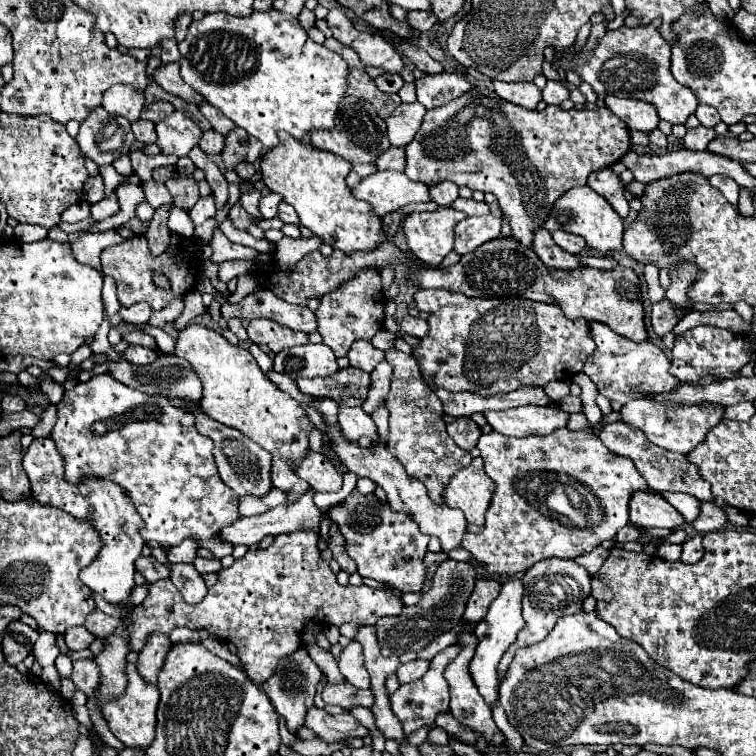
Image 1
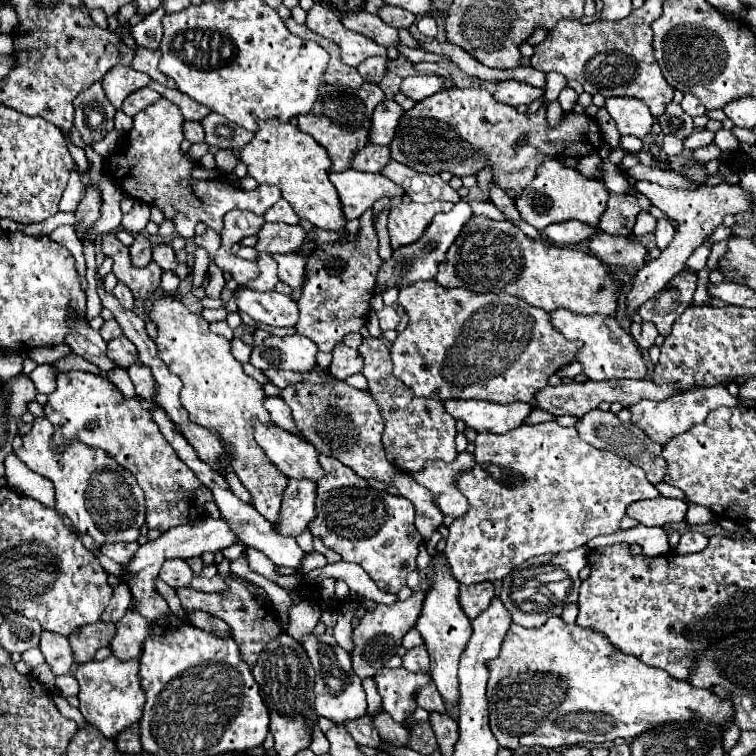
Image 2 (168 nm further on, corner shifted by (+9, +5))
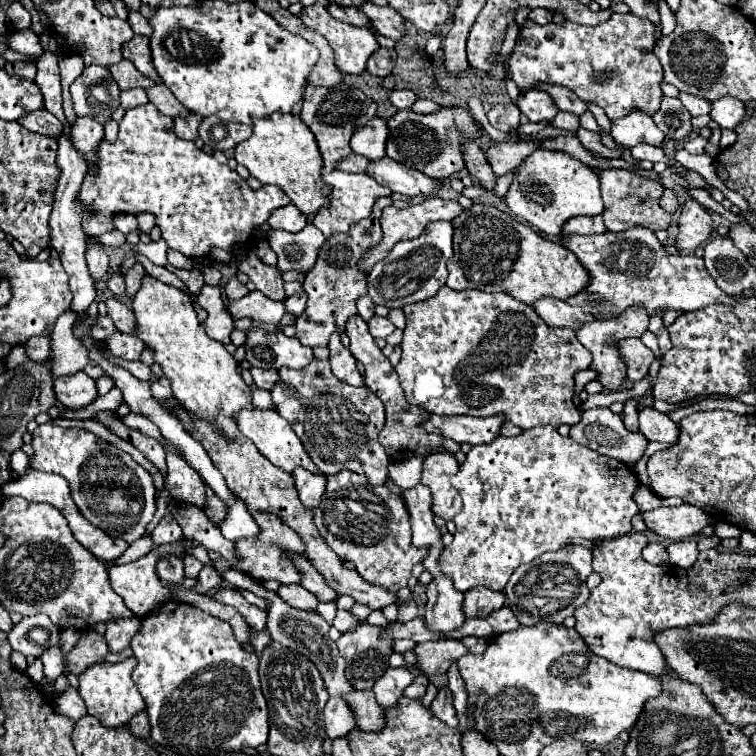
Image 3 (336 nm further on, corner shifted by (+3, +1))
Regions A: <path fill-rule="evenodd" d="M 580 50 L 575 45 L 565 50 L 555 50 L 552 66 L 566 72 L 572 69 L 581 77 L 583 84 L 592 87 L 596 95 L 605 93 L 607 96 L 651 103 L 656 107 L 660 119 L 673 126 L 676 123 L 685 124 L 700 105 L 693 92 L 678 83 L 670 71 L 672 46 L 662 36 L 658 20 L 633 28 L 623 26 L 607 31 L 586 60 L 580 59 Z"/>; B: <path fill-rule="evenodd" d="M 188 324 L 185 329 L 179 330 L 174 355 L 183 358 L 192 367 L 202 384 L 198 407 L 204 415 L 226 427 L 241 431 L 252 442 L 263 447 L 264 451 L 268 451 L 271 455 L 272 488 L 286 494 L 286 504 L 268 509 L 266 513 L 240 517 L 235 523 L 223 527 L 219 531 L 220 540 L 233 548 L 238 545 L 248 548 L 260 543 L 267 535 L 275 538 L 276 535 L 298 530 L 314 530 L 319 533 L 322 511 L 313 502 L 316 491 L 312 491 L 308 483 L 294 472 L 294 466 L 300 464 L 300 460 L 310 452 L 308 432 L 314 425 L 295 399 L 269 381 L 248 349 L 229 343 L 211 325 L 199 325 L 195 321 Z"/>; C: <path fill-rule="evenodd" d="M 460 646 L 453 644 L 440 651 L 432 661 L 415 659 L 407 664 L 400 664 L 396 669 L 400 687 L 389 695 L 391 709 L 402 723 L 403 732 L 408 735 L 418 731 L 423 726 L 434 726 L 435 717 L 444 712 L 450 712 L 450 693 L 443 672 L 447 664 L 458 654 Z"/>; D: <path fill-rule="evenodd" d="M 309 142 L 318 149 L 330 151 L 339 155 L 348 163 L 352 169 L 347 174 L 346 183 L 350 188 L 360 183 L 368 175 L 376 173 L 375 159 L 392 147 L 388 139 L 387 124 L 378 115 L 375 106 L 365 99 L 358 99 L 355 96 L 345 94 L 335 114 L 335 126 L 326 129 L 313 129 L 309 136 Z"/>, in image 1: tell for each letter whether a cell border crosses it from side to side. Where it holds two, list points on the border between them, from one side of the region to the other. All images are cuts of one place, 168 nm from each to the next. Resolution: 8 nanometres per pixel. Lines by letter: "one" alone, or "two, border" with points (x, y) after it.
A: one
B: two, border (309, 487), (295, 502), (287, 503)
C: two, border (430, 661), (428, 668), (420, 677), (411, 682), (401, 684)
D: one

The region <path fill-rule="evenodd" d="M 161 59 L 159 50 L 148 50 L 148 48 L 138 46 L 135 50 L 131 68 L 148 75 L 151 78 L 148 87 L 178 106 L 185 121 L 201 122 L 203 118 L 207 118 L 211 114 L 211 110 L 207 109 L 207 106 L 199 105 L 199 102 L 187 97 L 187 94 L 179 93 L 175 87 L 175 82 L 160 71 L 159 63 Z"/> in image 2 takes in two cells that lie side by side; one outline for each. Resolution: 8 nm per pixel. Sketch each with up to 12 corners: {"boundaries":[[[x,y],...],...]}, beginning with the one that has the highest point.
{"boundaries":[[[138,46],[131,68],[151,81],[175,89],[175,82],[159,69],[159,50]],[[154,81],[148,87],[178,106],[185,121],[201,122],[211,114],[187,94]]]}

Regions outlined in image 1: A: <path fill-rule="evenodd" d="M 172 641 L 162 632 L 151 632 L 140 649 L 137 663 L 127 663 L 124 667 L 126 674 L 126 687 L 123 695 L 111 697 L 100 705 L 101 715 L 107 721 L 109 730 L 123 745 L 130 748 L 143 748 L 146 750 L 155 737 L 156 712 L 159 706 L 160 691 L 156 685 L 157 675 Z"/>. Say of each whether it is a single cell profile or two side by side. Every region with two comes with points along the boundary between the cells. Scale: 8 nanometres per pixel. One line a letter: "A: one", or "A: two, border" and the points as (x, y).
A: two, border (133, 664), (144, 678), (155, 684)

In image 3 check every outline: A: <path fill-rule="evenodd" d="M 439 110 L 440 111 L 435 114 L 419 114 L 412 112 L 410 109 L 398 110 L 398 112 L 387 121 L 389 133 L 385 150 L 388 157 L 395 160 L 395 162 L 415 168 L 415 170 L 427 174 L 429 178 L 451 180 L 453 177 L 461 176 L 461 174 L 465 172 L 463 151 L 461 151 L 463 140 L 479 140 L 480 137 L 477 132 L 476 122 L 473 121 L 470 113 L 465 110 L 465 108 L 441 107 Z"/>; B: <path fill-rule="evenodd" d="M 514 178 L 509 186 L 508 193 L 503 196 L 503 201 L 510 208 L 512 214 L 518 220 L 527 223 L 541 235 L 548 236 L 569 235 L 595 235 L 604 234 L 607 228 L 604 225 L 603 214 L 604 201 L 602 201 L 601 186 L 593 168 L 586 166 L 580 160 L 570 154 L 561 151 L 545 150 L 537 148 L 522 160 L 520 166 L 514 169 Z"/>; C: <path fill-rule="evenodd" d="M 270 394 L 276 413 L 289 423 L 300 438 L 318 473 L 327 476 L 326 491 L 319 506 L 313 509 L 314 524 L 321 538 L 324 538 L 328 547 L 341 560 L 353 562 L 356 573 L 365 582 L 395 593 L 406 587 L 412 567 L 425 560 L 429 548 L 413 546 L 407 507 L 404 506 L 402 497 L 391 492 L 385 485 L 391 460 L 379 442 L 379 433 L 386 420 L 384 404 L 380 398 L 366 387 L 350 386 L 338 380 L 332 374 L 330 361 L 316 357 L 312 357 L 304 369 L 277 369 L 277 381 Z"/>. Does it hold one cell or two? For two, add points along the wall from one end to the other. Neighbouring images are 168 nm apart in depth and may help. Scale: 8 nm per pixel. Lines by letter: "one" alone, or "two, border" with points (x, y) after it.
A: one
B: two, border (600, 215), (571, 217), (560, 228), (561, 233)
C: two, border (327, 476), (340, 470), (350, 470), (363, 473), (374, 485), (384, 484)

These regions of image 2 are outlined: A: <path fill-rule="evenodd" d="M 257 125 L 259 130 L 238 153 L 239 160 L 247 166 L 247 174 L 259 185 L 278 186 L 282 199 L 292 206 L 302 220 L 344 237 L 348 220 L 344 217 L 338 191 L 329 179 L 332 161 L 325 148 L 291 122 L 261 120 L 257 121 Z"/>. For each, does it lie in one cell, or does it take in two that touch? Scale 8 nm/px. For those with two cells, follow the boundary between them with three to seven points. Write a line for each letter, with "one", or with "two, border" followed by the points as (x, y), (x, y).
A: one

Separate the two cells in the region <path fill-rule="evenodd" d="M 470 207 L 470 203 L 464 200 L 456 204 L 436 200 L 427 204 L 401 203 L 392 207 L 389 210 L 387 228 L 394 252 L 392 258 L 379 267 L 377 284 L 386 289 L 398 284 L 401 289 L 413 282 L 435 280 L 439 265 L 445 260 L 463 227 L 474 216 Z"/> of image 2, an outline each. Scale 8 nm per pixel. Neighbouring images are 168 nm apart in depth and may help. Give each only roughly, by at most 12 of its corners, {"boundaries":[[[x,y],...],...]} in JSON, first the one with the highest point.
{"boundaries":[[[453,203],[398,204],[389,210],[393,249],[422,238]],[[462,200],[436,213],[422,238],[394,249],[376,275],[386,289],[435,280],[474,216]]]}

